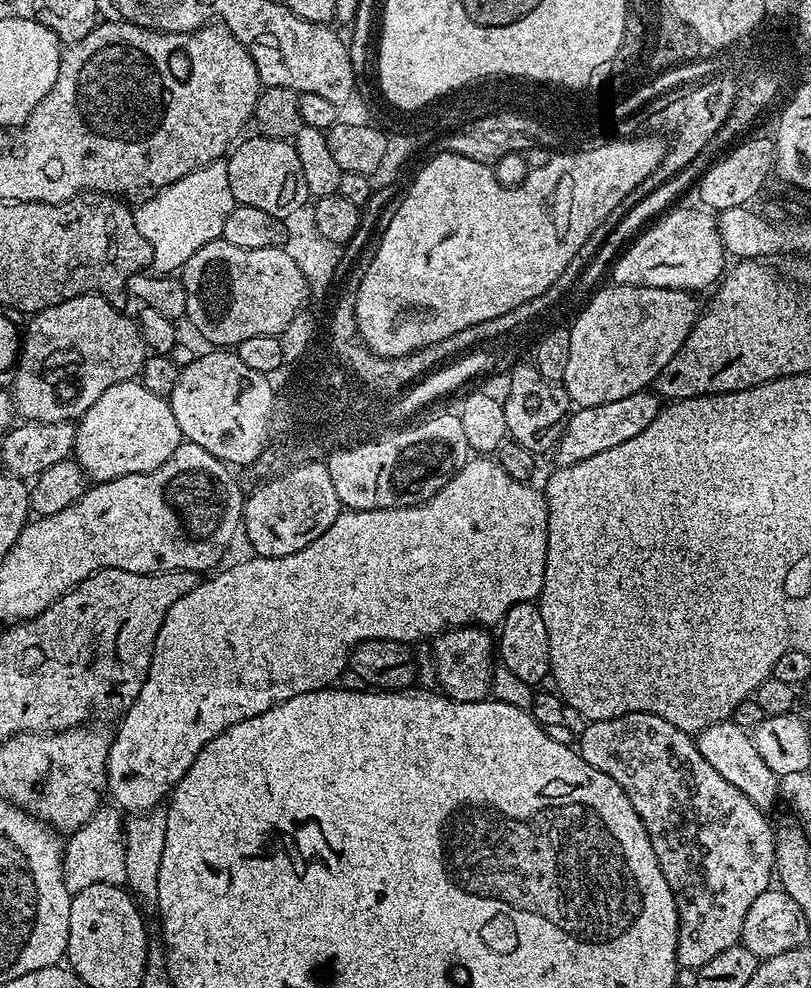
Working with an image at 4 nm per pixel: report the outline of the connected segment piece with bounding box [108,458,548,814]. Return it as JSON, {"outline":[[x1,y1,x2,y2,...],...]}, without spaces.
{"outline":[[469,459,461,466,444,483,442,490,438,490,438,494,426,502,405,508,341,511,330,530,326,530,322,538,314,538,306,550,298,550,298,554,286,554,282,558,253,555,252,560,232,564,225,572,217,571,212,574,217,576,204,578,209,580,201,579,196,588,190,590,190,594,178,598,178,602,170,606,162,622,162,630,158,630,158,638,154,642,156,652,152,656,146,682,138,698,134,698,130,710,119,721,120,729,112,736,112,745,108,751,108,792,116,792,115,803,128,814,151,812,153,808,161,807,179,780,190,770,190,766,194,766,194,758,203,750,206,742,218,738,218,734,230,726,246,718,254,718,254,714,262,714,298,694,335,685,349,667,352,650,361,640,400,640,403,644,411,645,412,640,420,640,423,636,435,638,450,628,496,626,515,604,535,601,546,578,548,507,543,491,539,487,531,488,532,484,524,480,515,480,491,459,481,459,484,460,481,464,475,459]]}

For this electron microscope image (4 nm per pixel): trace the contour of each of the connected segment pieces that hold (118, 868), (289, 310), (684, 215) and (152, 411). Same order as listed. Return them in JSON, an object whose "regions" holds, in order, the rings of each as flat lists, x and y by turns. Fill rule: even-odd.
{"regions":[[[101,806,77,832,67,837,64,848,64,881,68,891,76,893,101,881,121,886,127,885,126,846,124,845,124,821,121,809]],[[218,239,206,242,198,254,190,258,182,269,182,279,186,290,186,320,196,327,196,332,208,343,220,350,228,350,237,344,246,342,246,338,255,338,257,334,280,337,290,324,291,319,302,312,304,303,310,297,310,289,302,270,298,270,294,258,283,248,270,250,242,250,231,242]],[[673,207,664,212,655,222,649,223,623,249,618,259,611,265,610,276,617,284,629,284,640,288,682,288,697,290,696,288,711,289,723,277,726,271,726,251,722,234,716,225,717,217,703,207,680,208]],[[139,379,118,382,90,406,76,424,74,459,89,481,158,470,178,450,182,437,165,397,146,390]]]}

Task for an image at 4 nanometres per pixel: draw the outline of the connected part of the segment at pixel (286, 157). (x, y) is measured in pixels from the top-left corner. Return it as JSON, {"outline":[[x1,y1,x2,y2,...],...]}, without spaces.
{"outline":[[259,134,243,140,231,149,226,160,230,174,230,194,237,204,266,210,266,214,274,214,274,218,283,221,290,214,294,214,294,210,305,207,310,197,306,178,302,178,302,162,298,162,295,143,272,140,269,136]]}

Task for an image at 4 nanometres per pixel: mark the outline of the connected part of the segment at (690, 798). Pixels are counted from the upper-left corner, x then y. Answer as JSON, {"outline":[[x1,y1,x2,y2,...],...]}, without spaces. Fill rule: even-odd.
{"outline":[[631,712,622,714,618,718,606,718,605,720,594,720,585,723,583,732,579,733,578,751,580,756,594,770,602,770,602,774,610,774,622,790,626,790,626,798,638,810,638,818,646,826,650,834,650,846,654,846,654,854,658,858,658,866,662,866,662,874,666,874,666,882,670,882,670,890,676,896,676,905,678,906,678,918,680,919,680,929,678,930,678,946,676,947,676,962,681,969,689,968,695,970,706,966,710,958,715,958,717,954,722,954,722,950,730,950,730,946,741,943,742,922,746,922,746,913,750,911,750,905,758,899,758,894,762,894,773,883,774,869,776,866,776,837,774,835,773,825,768,825,769,817,738,786,730,786,702,754,698,754,698,746,695,739,689,733,678,730,678,726,670,726,666,718,658,718,658,714,649,712]]}

